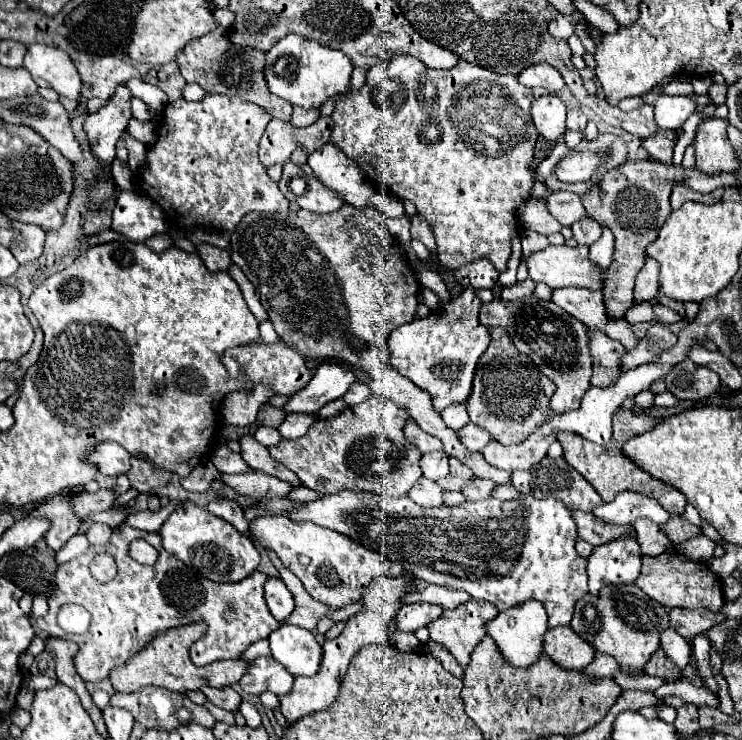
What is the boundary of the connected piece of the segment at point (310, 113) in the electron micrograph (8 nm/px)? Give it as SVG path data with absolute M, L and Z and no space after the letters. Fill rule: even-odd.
M293 108L293 126L309 126L321 116L319 108Z

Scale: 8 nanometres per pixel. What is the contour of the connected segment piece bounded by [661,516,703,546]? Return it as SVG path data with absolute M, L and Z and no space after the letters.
M671 518L663 528L661 528L661 532L675 544L675 546L679 546L681 542L685 542L685 540L689 540L689 538L693 538L693 536L699 536L699 534L703 534L697 526L693 526L691 522L687 522L685 518Z

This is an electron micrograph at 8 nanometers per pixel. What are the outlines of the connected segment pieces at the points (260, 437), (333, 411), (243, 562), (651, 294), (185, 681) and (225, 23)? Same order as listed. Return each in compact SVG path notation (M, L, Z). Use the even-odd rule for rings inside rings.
M263 426L263 428L257 428L257 432L255 432L255 438L257 438L257 442L261 442L265 448L271 448L271 446L279 444L283 436L279 434L279 430L277 430L277 428Z
M337 398L337 400L329 402L329 404L325 404L325 408L321 408L321 412L319 412L319 418L337 416L337 414L341 414L341 410L345 410L345 408L349 408L349 406L347 406L347 402L345 402L343 398Z
M193 502L177 504L159 534L169 554L177 556L181 562L213 582L239 582L253 574L261 562L261 556L249 536L237 532L229 522Z
M645 260L645 266L635 280L635 302L653 300L659 292L659 268L655 260Z
M185 624L173 630L167 630L163 634L157 634L155 640L141 650L137 656L127 660L123 666L113 668L111 672L111 682L117 692L137 692L137 688L145 686L163 686L171 692L187 692L187 690L199 690L201 686L231 686L241 680L241 676L247 672L249 662L243 658L235 660L223 660L223 662L213 662L207 666L195 666L189 654L189 648L205 636L207 624Z
M217 8L215 12L213 12L213 16L217 18L217 22L223 26L223 28L231 28L233 26L233 12L229 10L229 8Z

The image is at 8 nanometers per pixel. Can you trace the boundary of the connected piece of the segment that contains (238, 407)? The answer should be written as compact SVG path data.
M263 386L253 388L251 394L231 392L231 394L223 400L221 418L223 418L225 424L235 424L235 426L253 424L259 406L265 404L271 396L273 396L273 392L269 392L269 390L263 388Z

